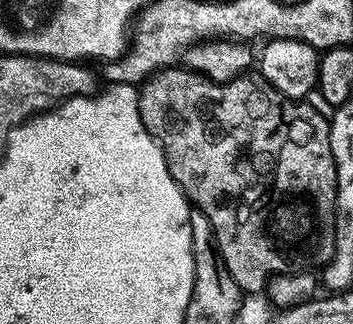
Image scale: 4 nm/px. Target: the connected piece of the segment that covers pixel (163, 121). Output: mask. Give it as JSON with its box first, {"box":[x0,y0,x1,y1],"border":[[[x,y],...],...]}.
{"box":[139,66,335,294],"border":[[[174,66],[156,72],[139,88],[139,110],[145,129],[161,145],[169,173],[184,192],[186,200],[196,211],[207,214],[213,227],[215,247],[221,253],[221,261],[245,294],[264,293],[269,281],[275,276],[294,276],[296,272],[320,270],[331,262],[335,254],[335,158],[331,158],[331,138],[326,113],[316,112],[307,104],[309,102],[289,99],[279,89],[273,88],[268,81],[262,78],[252,80],[250,76],[244,74],[226,84],[214,84],[198,72],[190,71],[184,66]]]}

